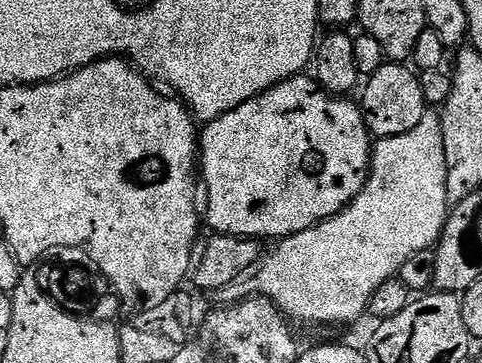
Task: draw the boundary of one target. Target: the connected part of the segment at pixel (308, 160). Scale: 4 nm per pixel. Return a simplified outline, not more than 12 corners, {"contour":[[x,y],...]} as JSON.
{"contour":[[302,73],[204,124],[214,232],[338,215],[374,140]]}

